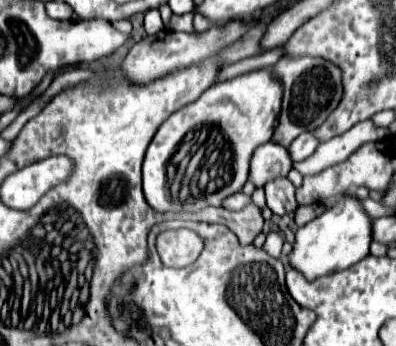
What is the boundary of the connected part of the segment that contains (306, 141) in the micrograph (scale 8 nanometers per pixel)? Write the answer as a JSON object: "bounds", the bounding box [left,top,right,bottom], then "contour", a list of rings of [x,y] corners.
{"bounds":[286,132,316,162],"contour":[[[304,132],[296,140],[292,140],[286,150],[288,150],[292,162],[300,162],[300,160],[308,158],[316,150],[316,138],[312,138],[310,132]]]}

